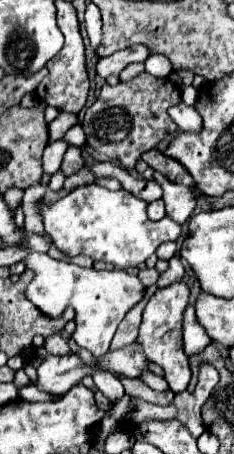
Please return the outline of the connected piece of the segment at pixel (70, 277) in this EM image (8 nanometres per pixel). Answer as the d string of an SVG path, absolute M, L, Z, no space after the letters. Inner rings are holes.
M27 254L25 256L27 268L35 272L35 278L27 286L27 298L41 310L41 302L69 302L75 308L77 328L73 340L87 348L93 356L103 356L109 350L109 344L115 336L119 322L125 314L143 300L145 286L135 274L125 270L87 270L75 264L67 264L61 260L53 260L47 254Z

